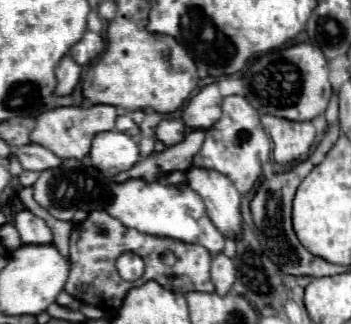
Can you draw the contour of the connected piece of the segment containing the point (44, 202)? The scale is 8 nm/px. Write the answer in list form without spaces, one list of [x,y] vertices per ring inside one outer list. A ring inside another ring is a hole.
[[[66,159],[60,169],[50,169],[40,173],[36,185],[34,185],[34,199],[38,205],[42,205],[46,211],[50,211],[52,217],[66,221],[70,207],[82,209],[82,211],[94,211],[104,209],[118,221],[122,221],[126,227],[132,227],[140,233],[148,233],[154,237],[170,237],[184,243],[198,243],[206,247],[212,255],[218,255],[224,249],[224,237],[214,227],[210,217],[206,215],[204,203],[200,197],[184,185],[182,191],[178,191],[172,185],[164,185],[160,181],[146,183],[142,179],[132,179],[126,183],[114,183],[112,179],[98,173],[98,169],[86,169],[76,159]]]

